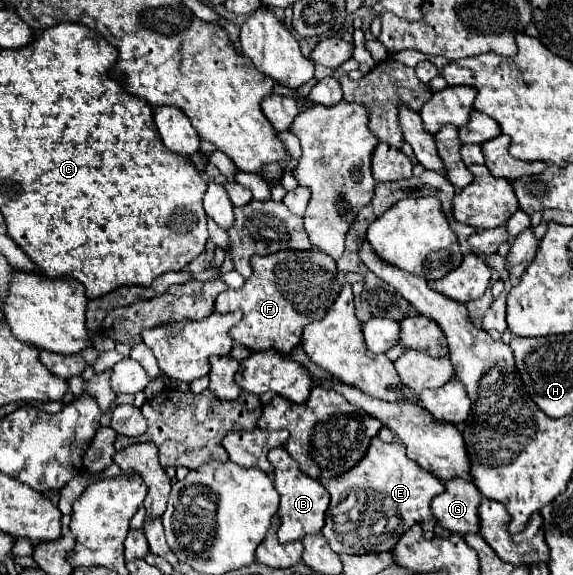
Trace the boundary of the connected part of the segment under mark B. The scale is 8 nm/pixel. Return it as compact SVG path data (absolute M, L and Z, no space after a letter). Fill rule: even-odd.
M272 448L272 452L268 452L268 460L274 466L274 486L280 494L278 516L280 516L282 524L278 528L278 540L282 544L286 544L286 542L302 540L304 536L320 534L322 526L324 526L326 508L330 504L328 490L318 480L304 476L304 472L300 472L296 460L292 460L288 456L288 452L284 452L284 448Z

